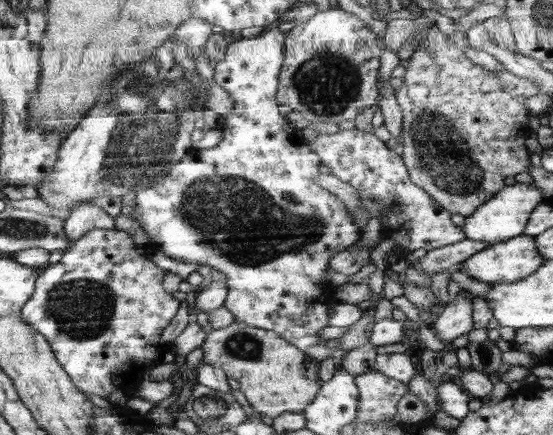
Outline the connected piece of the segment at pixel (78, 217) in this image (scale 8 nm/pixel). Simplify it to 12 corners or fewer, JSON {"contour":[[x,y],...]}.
{"contour":[[90,202],[65,222],[72,242],[93,229],[115,229],[114,218]]}

